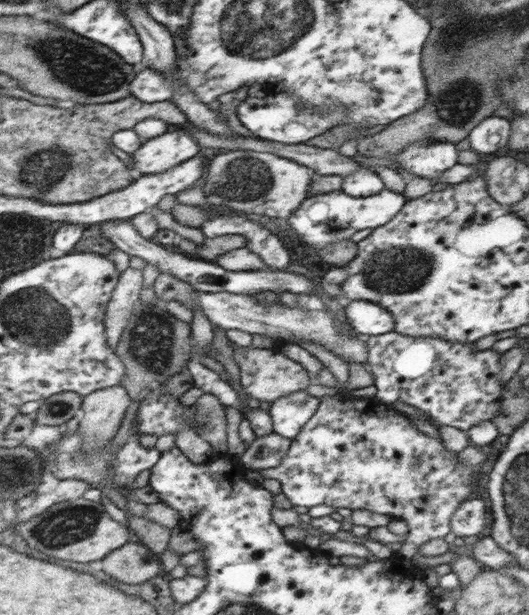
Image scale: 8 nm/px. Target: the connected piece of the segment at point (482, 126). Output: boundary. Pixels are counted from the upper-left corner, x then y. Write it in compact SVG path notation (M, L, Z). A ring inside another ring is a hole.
M491 115L473 127L467 138L471 151L487 159L487 155L496 156L499 149L506 148L510 137L511 123Z

